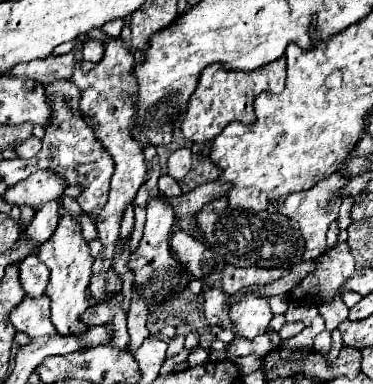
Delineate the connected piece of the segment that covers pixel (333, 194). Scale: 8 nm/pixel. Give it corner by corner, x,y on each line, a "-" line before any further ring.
337,171
335,175
323,179
323,183
315,183
315,187
311,187
311,191
299,191
295,195
289,195
287,201
283,203
283,207
279,207
277,211
281,215
287,215
289,219
299,223
301,235
305,239
305,253
303,253
303,261
313,261
319,255
323,255
323,251
327,251
325,245
325,233
329,229
329,225
337,219
337,211
339,211
339,191
349,183
351,179
343,179
343,171

